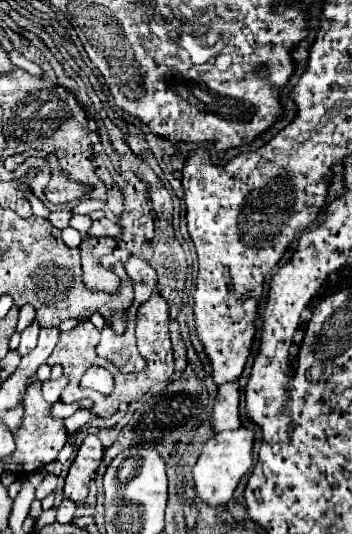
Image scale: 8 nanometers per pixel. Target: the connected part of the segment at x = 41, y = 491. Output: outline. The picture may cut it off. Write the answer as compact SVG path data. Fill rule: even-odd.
M44 477L44 481L36 489L36 499L44 499L46 495L50 495L56 489L56 483L58 483L58 477Z

